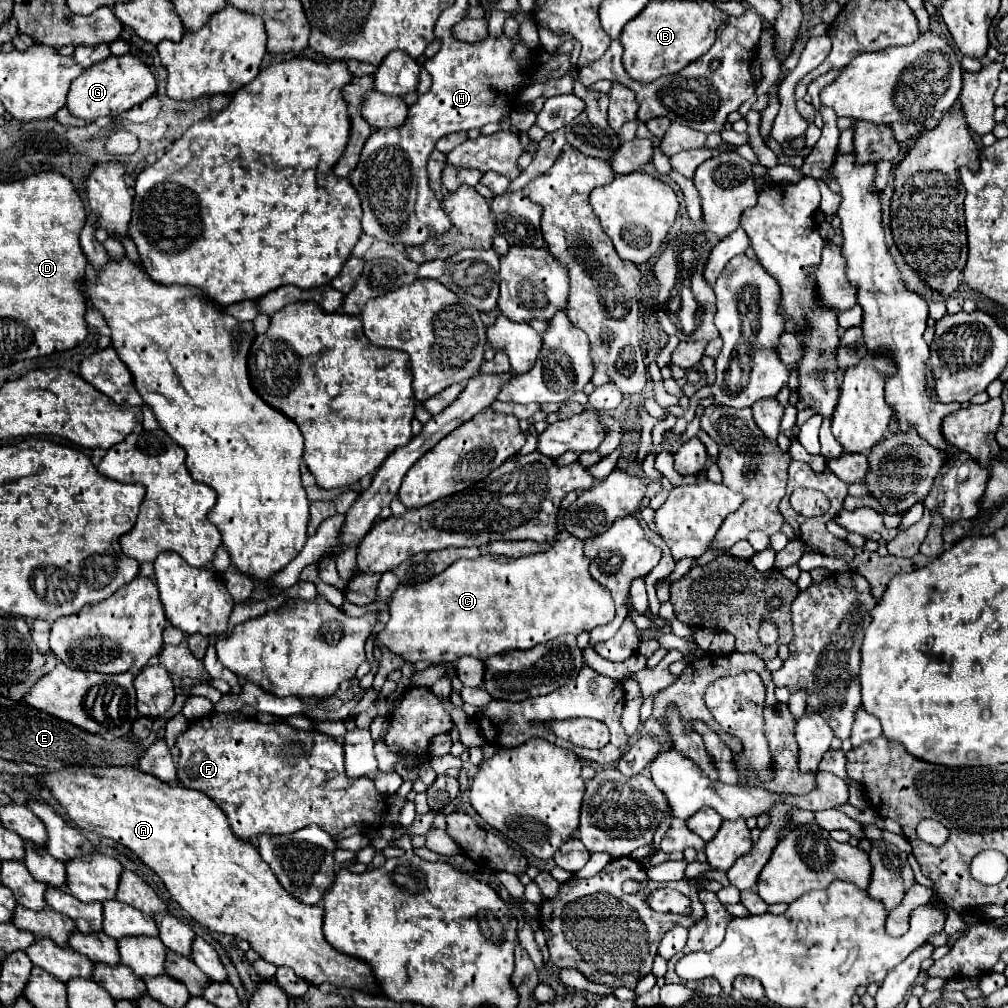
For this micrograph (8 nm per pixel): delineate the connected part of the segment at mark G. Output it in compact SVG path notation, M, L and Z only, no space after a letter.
M125 54L119 58L109 56L107 60L93 64L77 80L73 80L67 96L67 108L73 116L83 118L87 122L95 122L99 116L117 118L123 112L149 100L155 92L157 92L157 80L153 72L135 54Z

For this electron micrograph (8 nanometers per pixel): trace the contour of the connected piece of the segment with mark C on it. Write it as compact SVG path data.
M567 536L557 540L547 552L521 558L479 556L477 560L457 560L435 578L417 586L399 586L387 600L391 620L377 634L377 642L407 662L455 662L461 656L487 660L511 650L529 650L541 642L581 632L591 632L599 624L607 624L615 616L609 590L595 582L589 574L589 558L583 554L583 540Z

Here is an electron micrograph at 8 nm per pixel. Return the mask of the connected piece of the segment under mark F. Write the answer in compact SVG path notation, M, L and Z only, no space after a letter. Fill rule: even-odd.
M211 712L203 718L191 720L175 746L181 750L177 762L179 784L199 790L215 800L229 818L233 834L241 840L251 840L251 836L259 834L291 834L309 824L321 826L321 830L335 838L349 826L359 826L363 832L371 832L383 824L385 798L377 794L373 780L365 776L345 776L343 746L327 734L297 730L285 722L261 724L233 712Z

